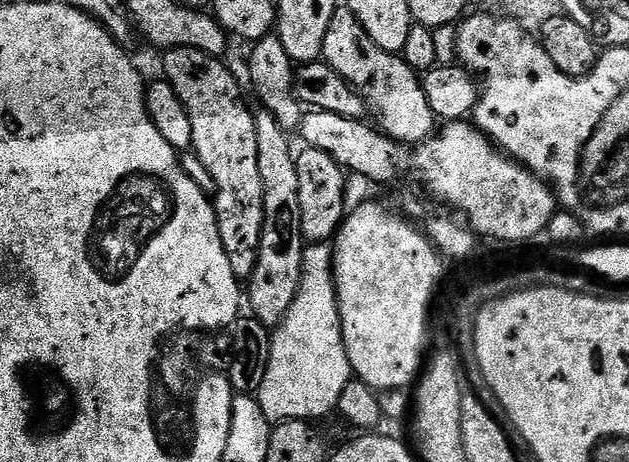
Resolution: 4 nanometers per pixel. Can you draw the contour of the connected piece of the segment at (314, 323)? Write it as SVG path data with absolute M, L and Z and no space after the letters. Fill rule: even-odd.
M310 243L303 253L303 270L301 271L301 281L295 302L291 302L291 310L285 312L281 323L277 325L271 336L269 346L269 361L267 362L267 374L263 374L263 382L255 394L259 406L262 407L263 414L270 422L280 422L282 420L307 420L317 422L320 416L325 416L330 411L336 409L339 398L343 390L349 385L350 380L354 379L353 367L349 364L347 350L343 346L343 330L341 329L341 319L339 318L339 306L337 305L337 287L333 281L333 249L328 243Z

